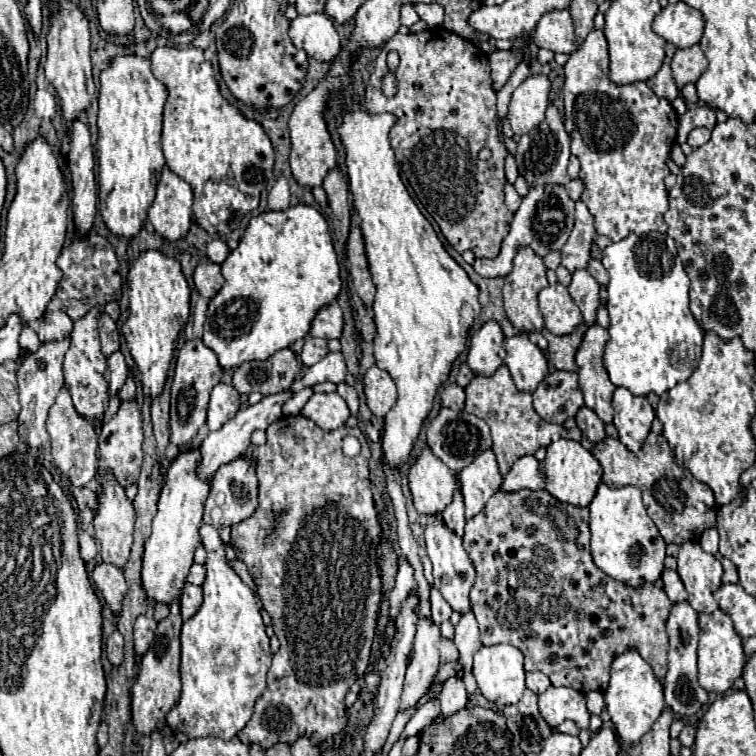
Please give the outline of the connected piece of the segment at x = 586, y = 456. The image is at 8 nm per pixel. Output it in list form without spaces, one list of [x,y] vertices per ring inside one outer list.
[[[558,439],[550,443],[550,447],[546,449],[544,475],[546,475],[546,491],[552,497],[576,507],[588,507],[602,481],[602,465],[582,443],[570,439]]]

